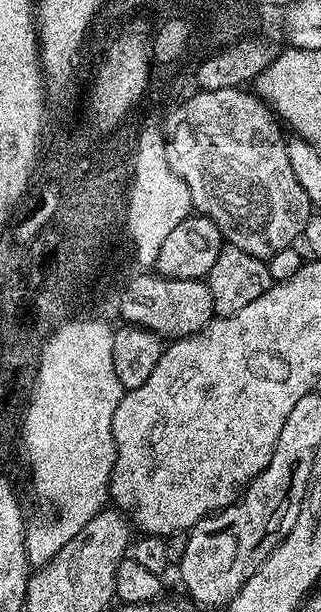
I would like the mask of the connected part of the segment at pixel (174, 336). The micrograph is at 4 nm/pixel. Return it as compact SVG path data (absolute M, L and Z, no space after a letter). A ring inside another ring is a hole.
M157 274L131 275L120 294L121 319L173 342L207 328L215 319L210 285L205 279L185 280Z

